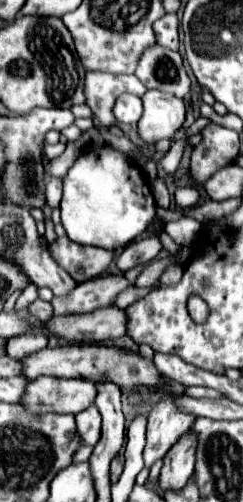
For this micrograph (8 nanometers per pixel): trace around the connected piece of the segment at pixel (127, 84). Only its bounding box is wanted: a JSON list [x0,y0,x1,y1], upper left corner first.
[84,72,146,128]

